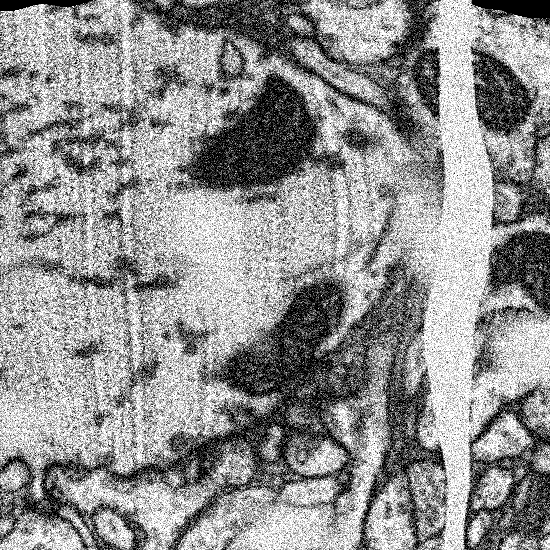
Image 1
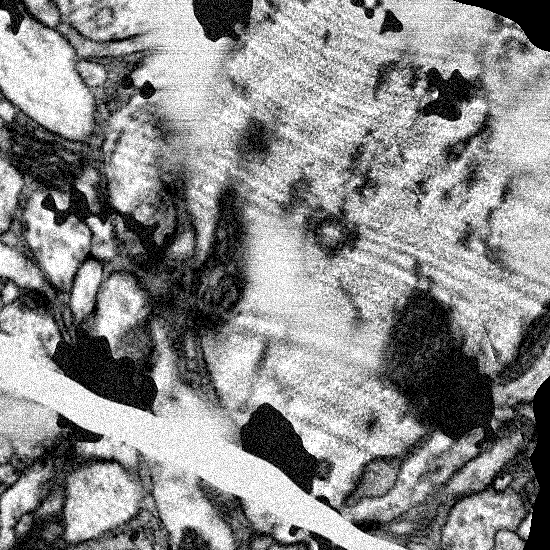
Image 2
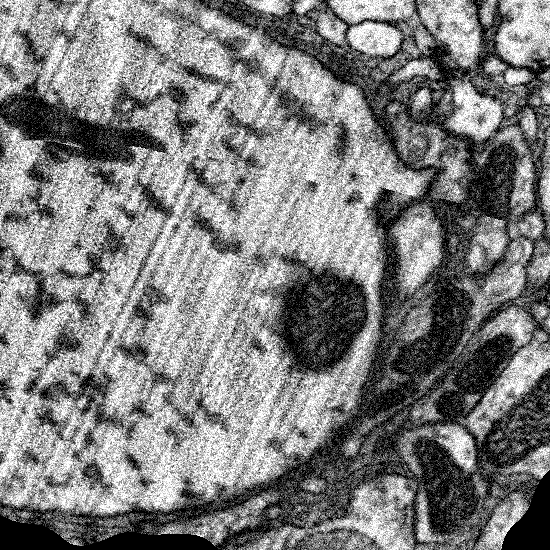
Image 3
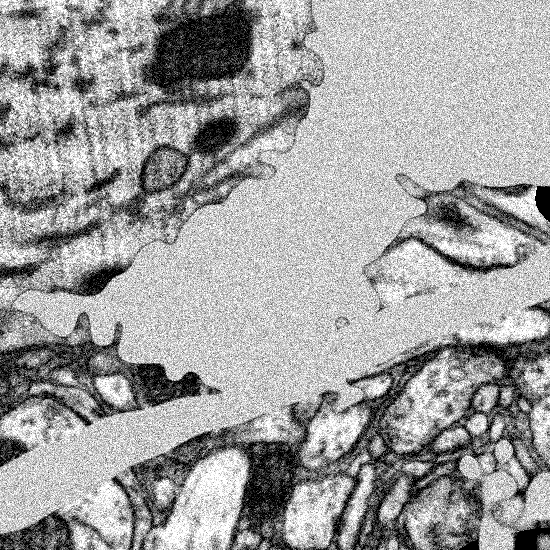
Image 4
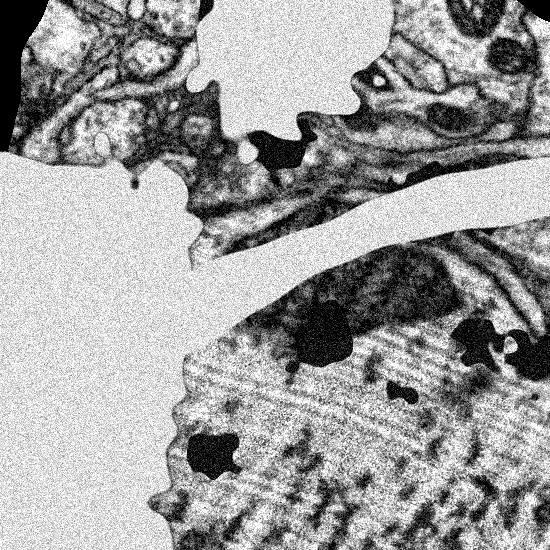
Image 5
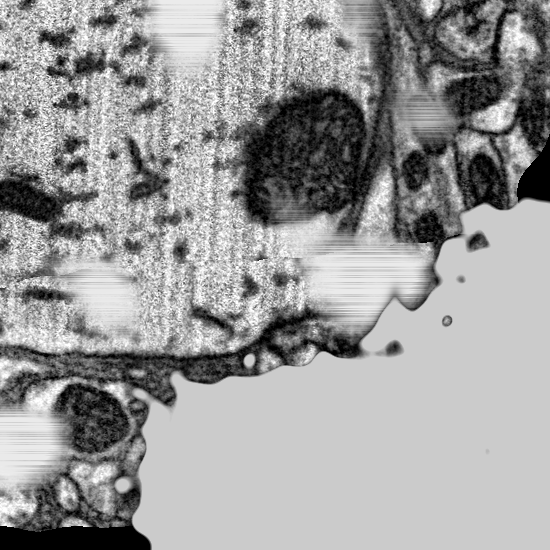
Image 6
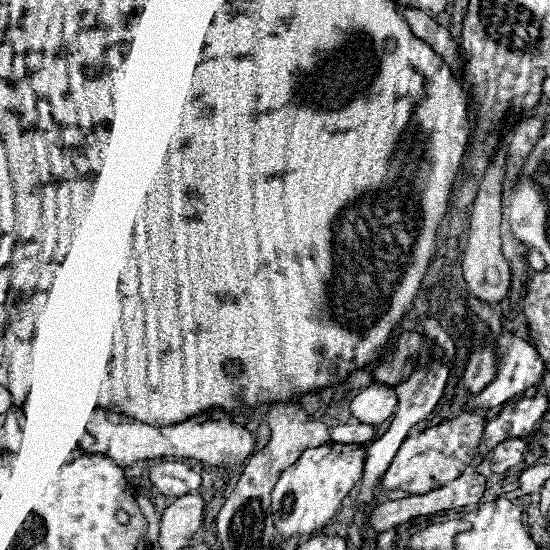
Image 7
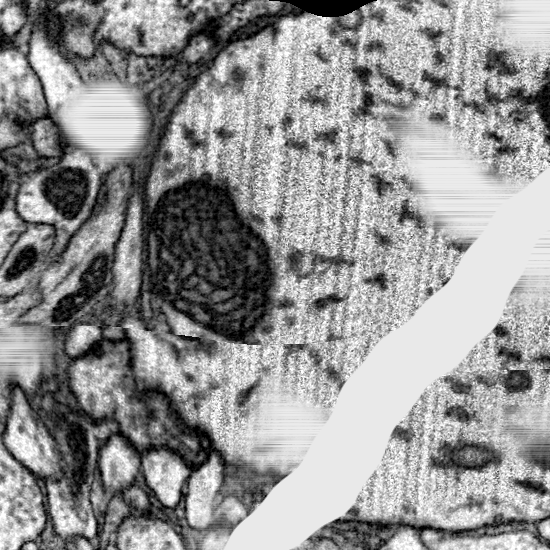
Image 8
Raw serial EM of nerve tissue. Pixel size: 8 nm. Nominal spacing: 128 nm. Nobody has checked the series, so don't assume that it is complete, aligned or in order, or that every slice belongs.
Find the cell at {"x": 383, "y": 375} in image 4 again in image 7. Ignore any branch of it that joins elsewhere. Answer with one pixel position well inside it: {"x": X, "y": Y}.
{"x": 345, "y": 434}

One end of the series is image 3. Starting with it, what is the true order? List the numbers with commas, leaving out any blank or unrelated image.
3, 6, 8, 5, 7, 1, 2, 4

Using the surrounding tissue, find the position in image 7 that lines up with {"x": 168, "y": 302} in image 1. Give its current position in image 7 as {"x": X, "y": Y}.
{"x": 223, "y": 238}

